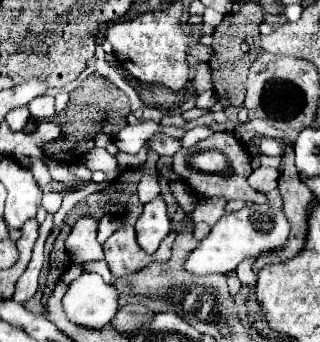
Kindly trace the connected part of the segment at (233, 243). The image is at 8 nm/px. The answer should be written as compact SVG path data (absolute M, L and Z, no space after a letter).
M273 203L265 205L249 205L241 211L223 215L211 233L199 243L199 247L189 255L185 261L185 269L195 275L209 275L209 273L231 273L237 265L245 259L257 259L267 251L279 251L287 245L291 225L283 213L283 209L275 207Z

